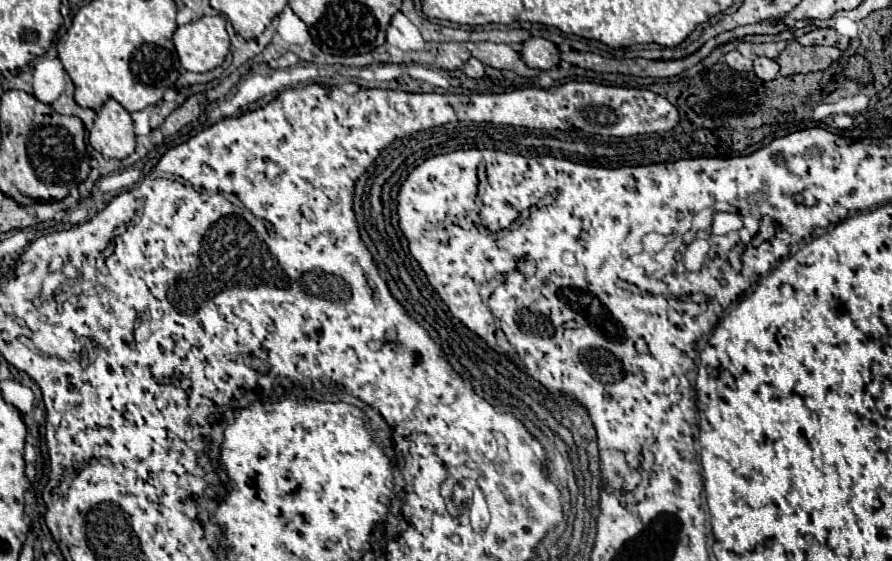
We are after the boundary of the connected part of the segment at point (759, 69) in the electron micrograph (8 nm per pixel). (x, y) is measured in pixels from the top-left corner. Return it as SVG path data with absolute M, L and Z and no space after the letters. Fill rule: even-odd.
M757 57L753 61L753 67L755 67L755 75L763 81L771 81L779 75L779 65L775 63L775 59L769 57Z

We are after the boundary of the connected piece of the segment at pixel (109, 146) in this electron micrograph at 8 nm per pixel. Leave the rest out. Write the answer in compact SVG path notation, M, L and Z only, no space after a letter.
M109 99L95 117L89 133L93 149L111 159L125 159L135 151L135 133L131 115L113 99Z

